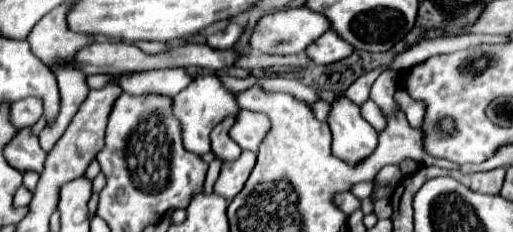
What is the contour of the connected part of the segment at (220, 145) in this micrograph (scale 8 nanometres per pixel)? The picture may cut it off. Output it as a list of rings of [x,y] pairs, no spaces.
[[[228,117],[224,123],[216,125],[212,129],[212,151],[222,159],[222,161],[234,161],[240,157],[242,149],[238,143],[234,143],[230,137],[228,137],[228,129],[232,127],[234,123],[234,117]]]

